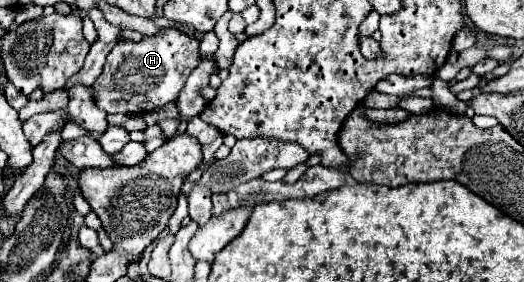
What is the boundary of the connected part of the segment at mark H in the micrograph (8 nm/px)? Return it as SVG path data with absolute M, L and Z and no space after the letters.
M161 30L153 38L141 42L119 40L109 52L101 78L93 82L93 100L105 112L143 114L177 100L187 76L199 64L199 40L193 40L179 30Z

